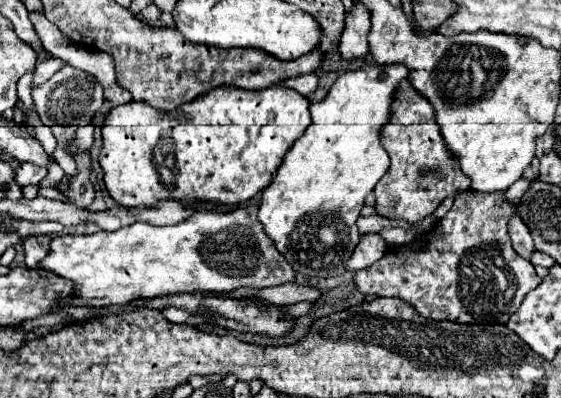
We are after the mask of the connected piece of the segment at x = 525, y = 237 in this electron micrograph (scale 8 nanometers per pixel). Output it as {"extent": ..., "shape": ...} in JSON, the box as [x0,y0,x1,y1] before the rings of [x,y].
{"extent":[509,213,535,259],"shape":[[[515,213],[515,217],[511,217],[509,221],[509,233],[511,233],[511,241],[513,241],[513,247],[517,249],[517,253],[525,259],[529,259],[529,255],[535,251],[533,247],[533,239],[531,239],[531,233],[529,229],[525,227],[525,223],[521,221],[521,217]]]}

